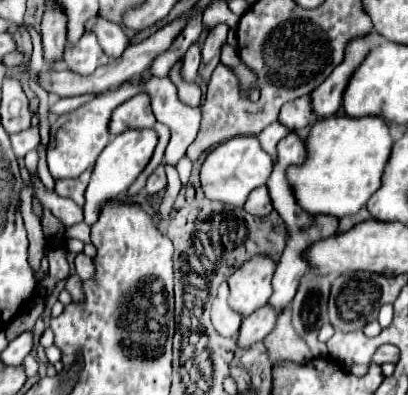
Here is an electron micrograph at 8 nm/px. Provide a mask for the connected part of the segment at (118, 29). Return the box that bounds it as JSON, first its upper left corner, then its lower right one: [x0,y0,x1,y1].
[86,16,128,58]

